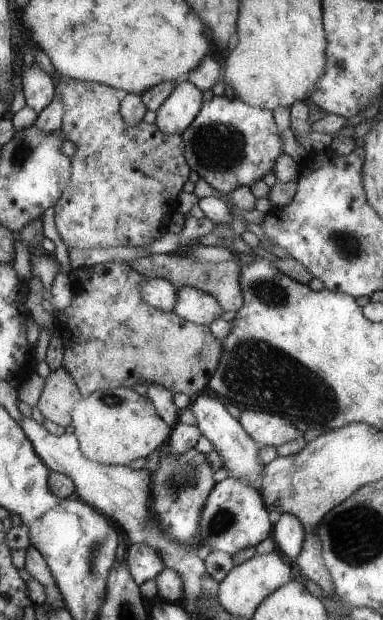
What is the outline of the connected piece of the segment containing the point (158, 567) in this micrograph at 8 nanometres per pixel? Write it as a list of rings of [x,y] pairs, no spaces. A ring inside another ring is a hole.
[[[128,543],[125,558],[131,576],[139,586],[155,579],[165,568],[164,560],[161,560],[157,550],[147,544]]]

